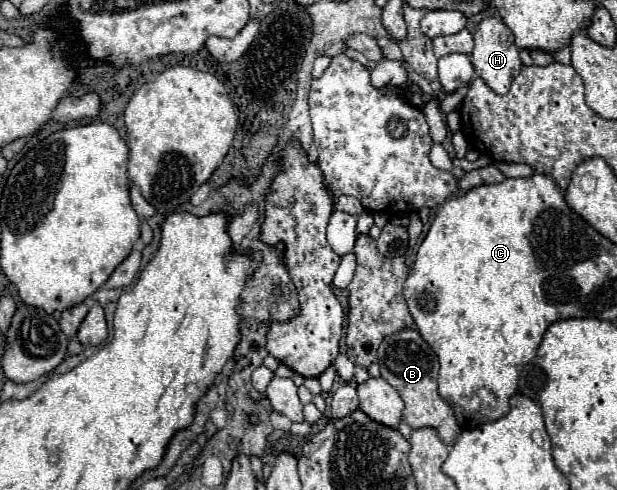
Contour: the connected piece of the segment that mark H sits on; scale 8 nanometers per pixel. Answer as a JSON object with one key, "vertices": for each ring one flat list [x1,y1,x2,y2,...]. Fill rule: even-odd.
{"vertices":[[487,17,479,23,475,31,475,49,471,53,471,61,477,75,489,85,491,91,499,95,505,95,509,91,511,81,515,79,517,71,521,71,521,59,519,59,519,49,513,43,513,33,501,19]]}

